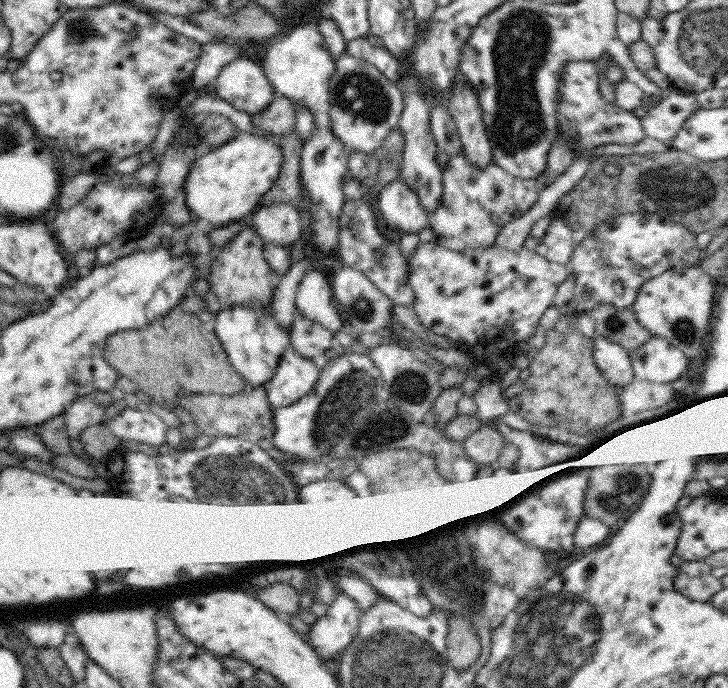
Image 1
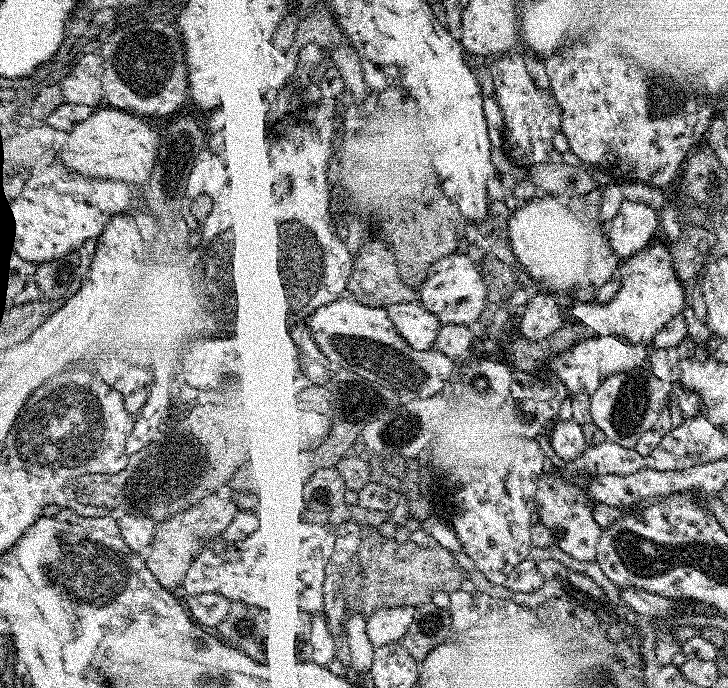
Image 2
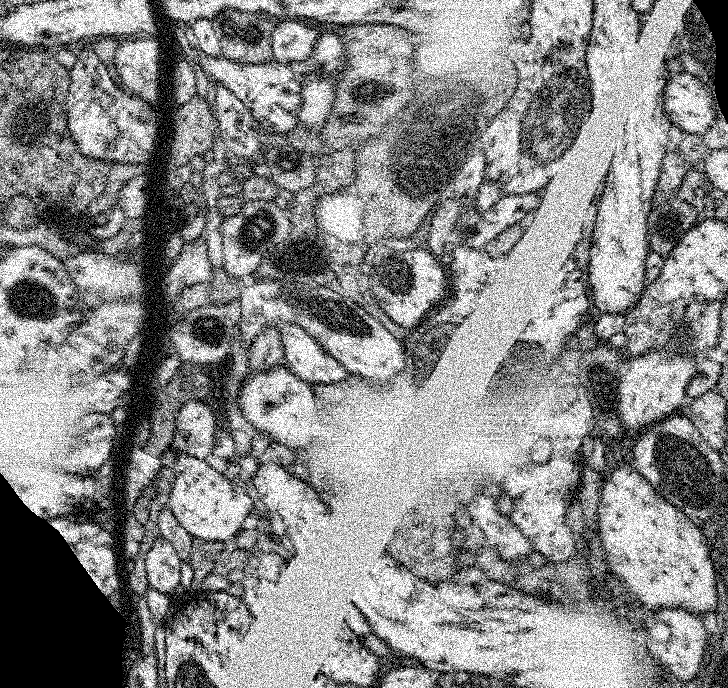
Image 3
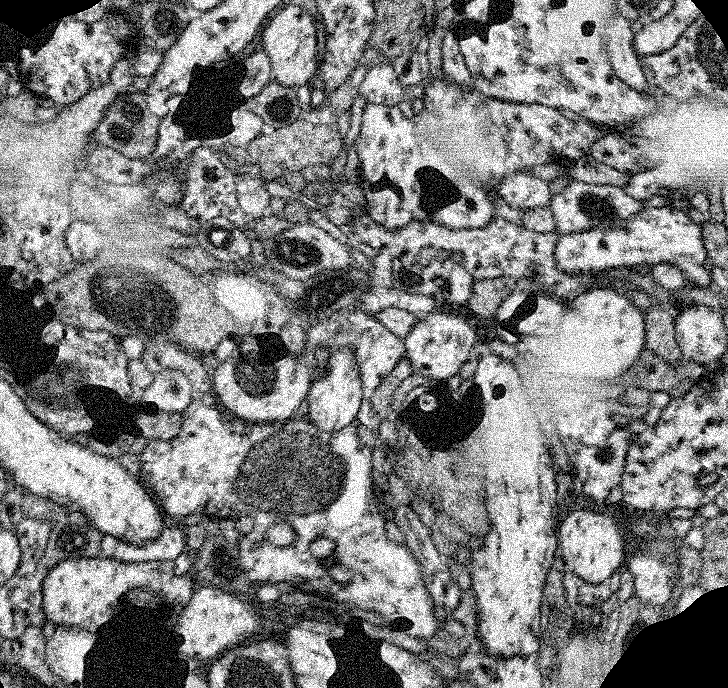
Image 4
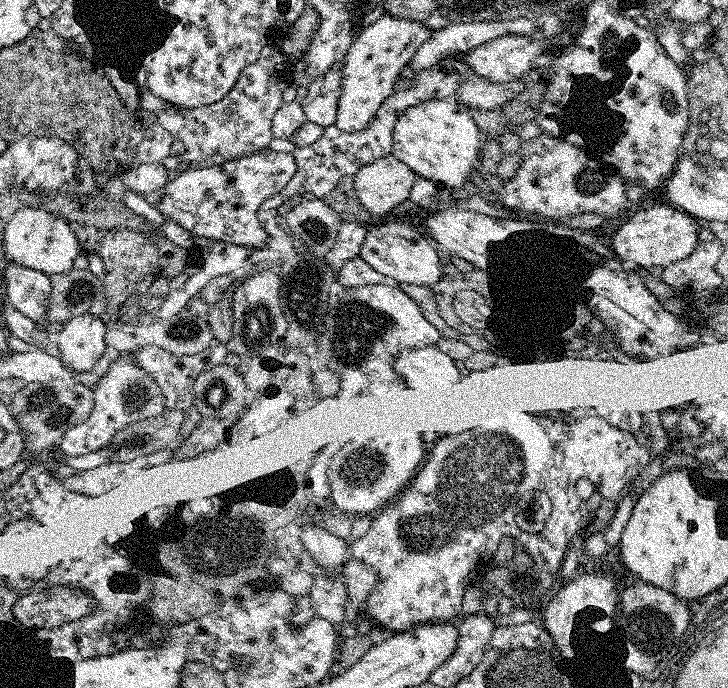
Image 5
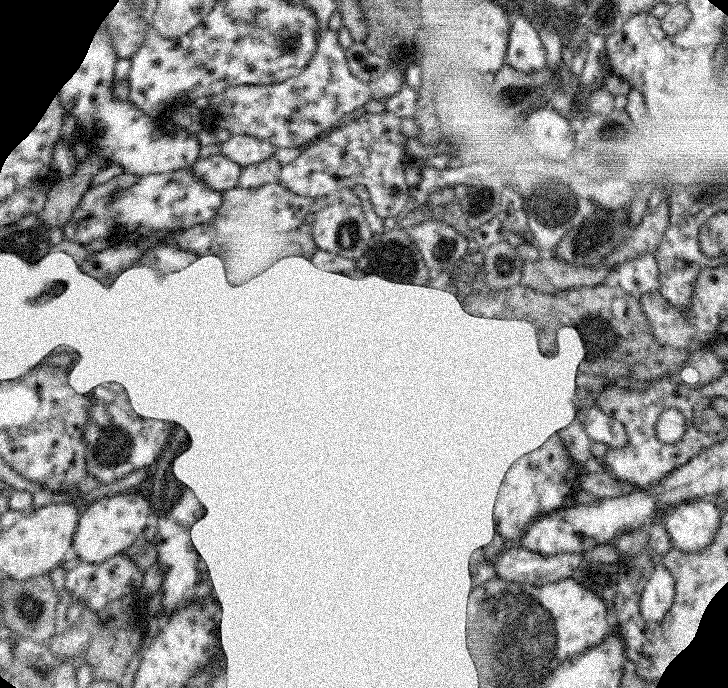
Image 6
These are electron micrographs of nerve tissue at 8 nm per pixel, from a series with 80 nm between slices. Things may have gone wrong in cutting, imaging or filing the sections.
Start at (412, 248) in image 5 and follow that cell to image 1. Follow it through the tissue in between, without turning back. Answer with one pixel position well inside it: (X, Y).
(252, 346)

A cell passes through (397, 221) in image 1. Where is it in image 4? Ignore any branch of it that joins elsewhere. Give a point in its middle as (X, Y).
(522, 189)

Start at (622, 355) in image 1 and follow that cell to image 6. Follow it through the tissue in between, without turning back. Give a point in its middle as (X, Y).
(550, 134)

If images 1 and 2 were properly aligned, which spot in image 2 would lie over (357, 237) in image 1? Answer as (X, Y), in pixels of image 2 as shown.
(535, 388)

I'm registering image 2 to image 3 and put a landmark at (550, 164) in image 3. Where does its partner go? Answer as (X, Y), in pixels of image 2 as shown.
(83, 394)

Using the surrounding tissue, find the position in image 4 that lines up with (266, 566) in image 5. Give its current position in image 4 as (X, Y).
(137, 338)

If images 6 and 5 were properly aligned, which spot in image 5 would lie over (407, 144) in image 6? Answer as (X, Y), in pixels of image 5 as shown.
(188, 223)

